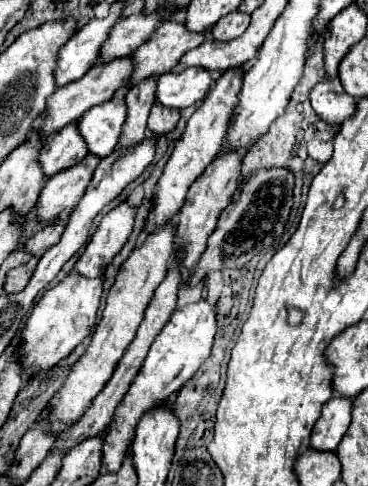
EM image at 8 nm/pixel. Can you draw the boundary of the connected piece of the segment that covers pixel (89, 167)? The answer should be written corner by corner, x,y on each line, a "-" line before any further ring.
88,154
82,162
64,170
46,180
44,190
40,192
40,200
36,202
36,220
38,222
52,222
62,212
74,210
88,188
92,174
98,166
100,158

